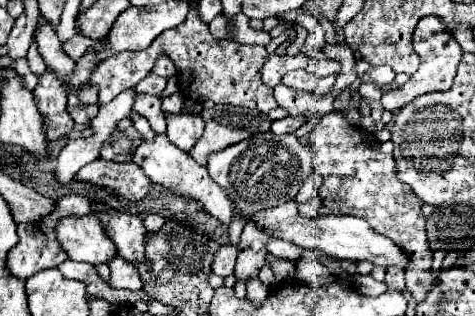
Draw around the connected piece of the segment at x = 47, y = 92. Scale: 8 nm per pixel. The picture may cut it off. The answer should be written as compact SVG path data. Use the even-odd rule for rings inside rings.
M47 70L47 74L39 78L33 96L35 96L37 110L43 116L43 132L47 142L55 142L67 136L73 130L75 122L67 112L65 90L61 90L61 82L53 78L51 70Z

